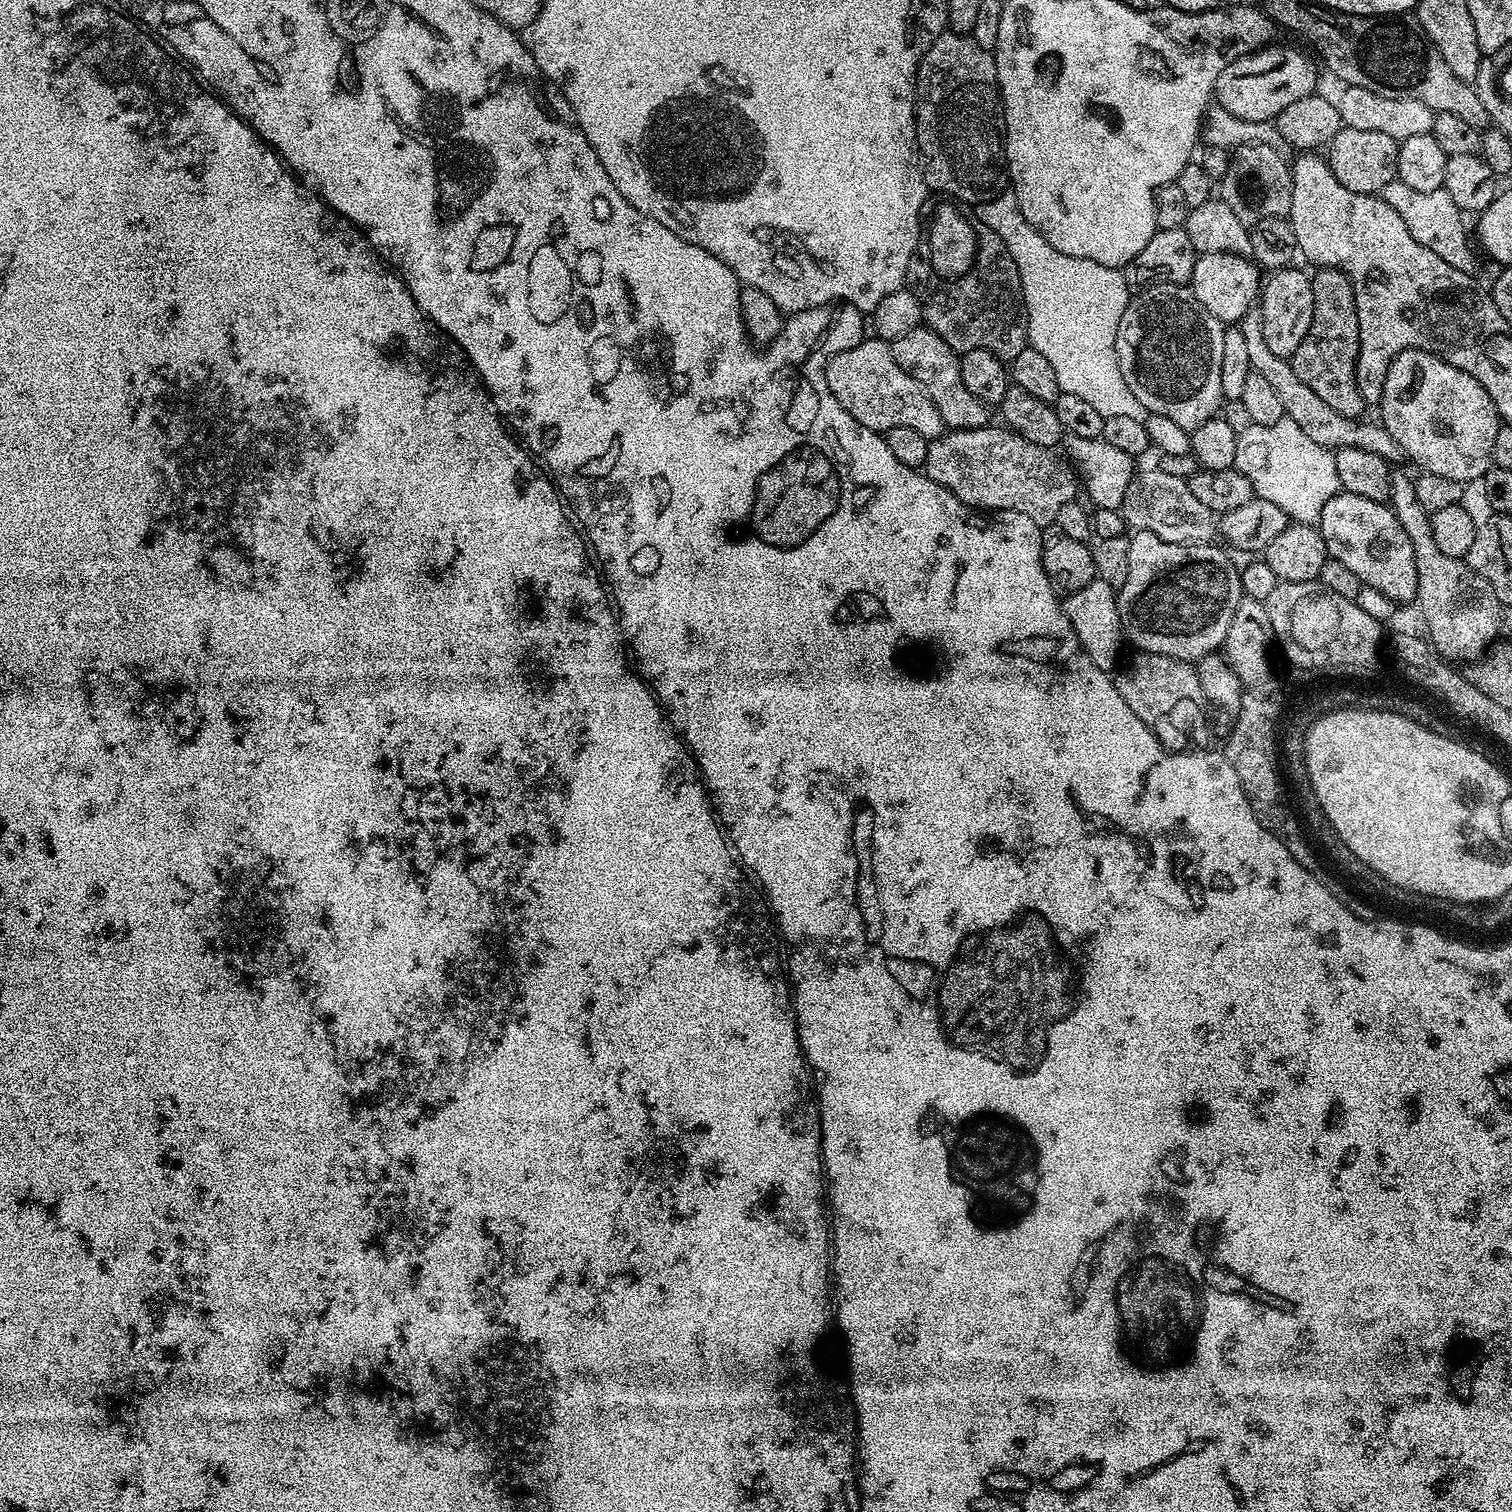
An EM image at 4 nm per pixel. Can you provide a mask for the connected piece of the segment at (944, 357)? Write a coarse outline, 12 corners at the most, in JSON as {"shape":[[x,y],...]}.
{"shape":[[927,326],[891,341],[949,429],[983,428],[989,405],[960,356]]}

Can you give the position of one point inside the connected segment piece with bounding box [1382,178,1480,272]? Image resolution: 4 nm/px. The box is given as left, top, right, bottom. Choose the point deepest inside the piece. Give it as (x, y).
(1431, 216)

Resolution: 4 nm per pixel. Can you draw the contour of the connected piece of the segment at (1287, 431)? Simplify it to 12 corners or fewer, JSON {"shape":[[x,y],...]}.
{"shape":[[1287,418],[1237,435],[1234,467],[1289,521],[1319,525],[1335,455]]}

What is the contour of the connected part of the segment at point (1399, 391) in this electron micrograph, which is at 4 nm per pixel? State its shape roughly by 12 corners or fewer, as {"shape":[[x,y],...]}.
{"shape":[[1426,350],[1390,362],[1379,423],[1417,469],[1493,467],[1478,378]]}

